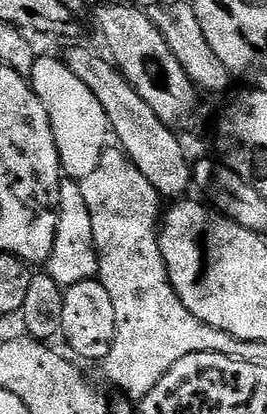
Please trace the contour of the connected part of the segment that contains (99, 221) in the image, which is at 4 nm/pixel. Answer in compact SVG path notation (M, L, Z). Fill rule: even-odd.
M107 147L96 170L80 185L98 251L96 276L104 290L108 290L108 298L112 298L112 310L116 310L114 345L104 361L107 374L124 391L137 394L141 388L152 390L152 386L188 354L233 353L235 338L189 312L170 284L158 241L160 195L121 147Z

